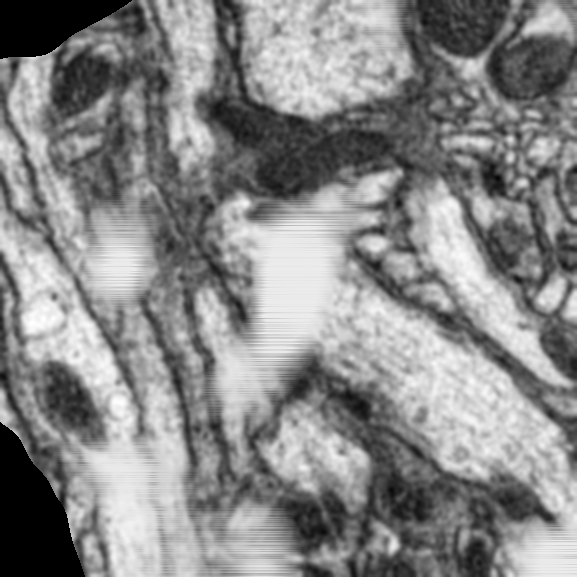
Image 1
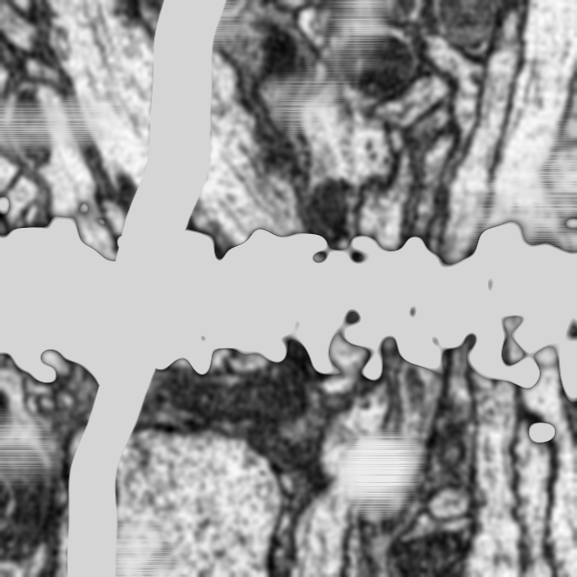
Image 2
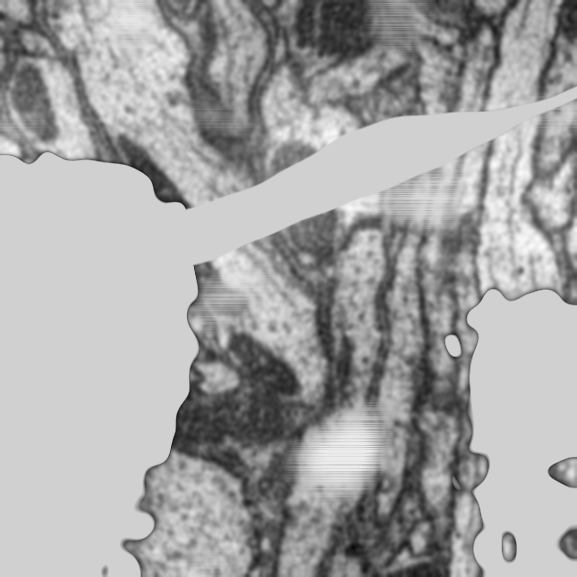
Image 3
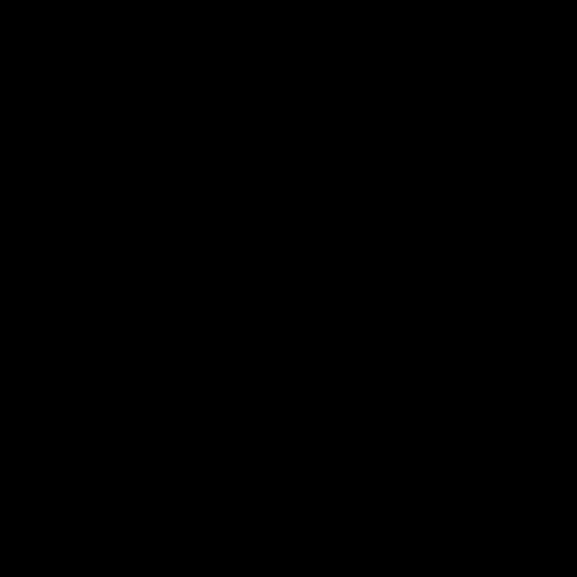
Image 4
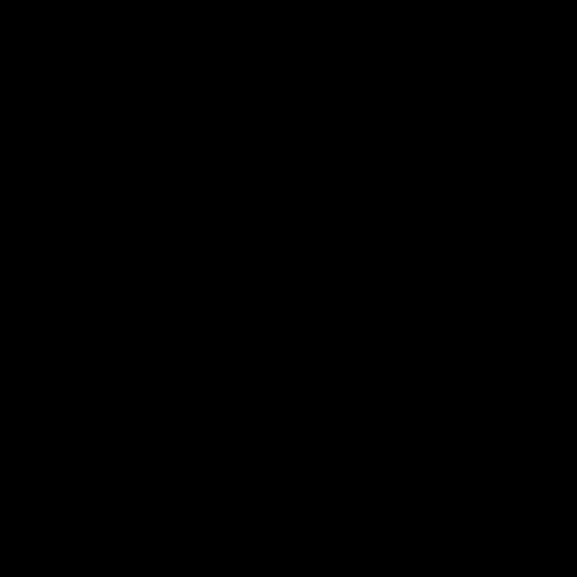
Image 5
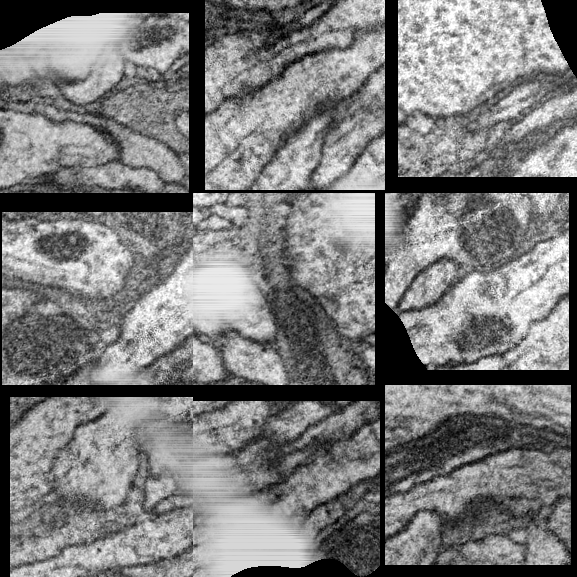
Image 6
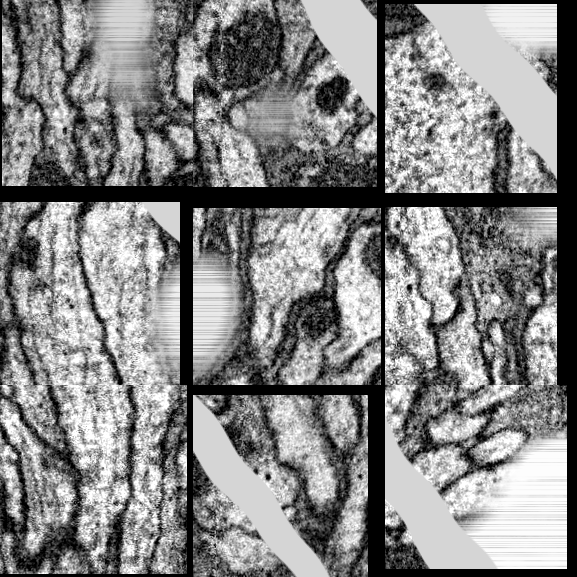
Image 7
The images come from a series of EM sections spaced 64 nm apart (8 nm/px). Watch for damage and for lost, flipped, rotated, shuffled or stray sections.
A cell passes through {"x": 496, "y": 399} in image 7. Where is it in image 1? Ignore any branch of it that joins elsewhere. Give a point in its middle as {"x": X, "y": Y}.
{"x": 399, "y": 265}

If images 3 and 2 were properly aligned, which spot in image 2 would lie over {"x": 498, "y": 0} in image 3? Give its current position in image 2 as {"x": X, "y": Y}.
{"x": 521, "y": 6}

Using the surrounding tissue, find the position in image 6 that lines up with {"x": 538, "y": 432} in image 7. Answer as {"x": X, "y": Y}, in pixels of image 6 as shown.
{"x": 159, "y": 93}

